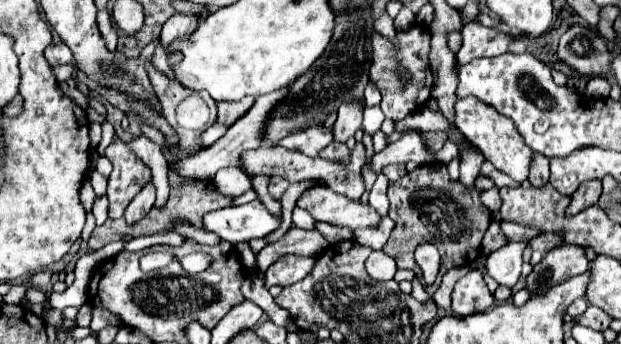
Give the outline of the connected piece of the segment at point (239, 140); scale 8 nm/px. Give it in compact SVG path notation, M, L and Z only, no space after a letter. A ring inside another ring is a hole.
M287 88L285 90L277 90L277 92L271 92L271 94L265 94L265 96L259 96L255 100L255 104L249 108L249 112L245 116L241 116L235 124L229 126L229 130L225 132L223 138L219 138L215 144L199 150L199 154L183 154L183 150L179 150L179 144L169 144L169 152L171 156L175 158L171 164L169 164L169 172L181 176L181 178L187 178L187 180L213 180L215 172L221 170L221 168L227 168L227 166L241 166L239 164L239 154L247 148L259 148L261 146L261 136L263 136L263 122L267 118L267 114L271 112L271 108L283 100L283 96L287 94Z

